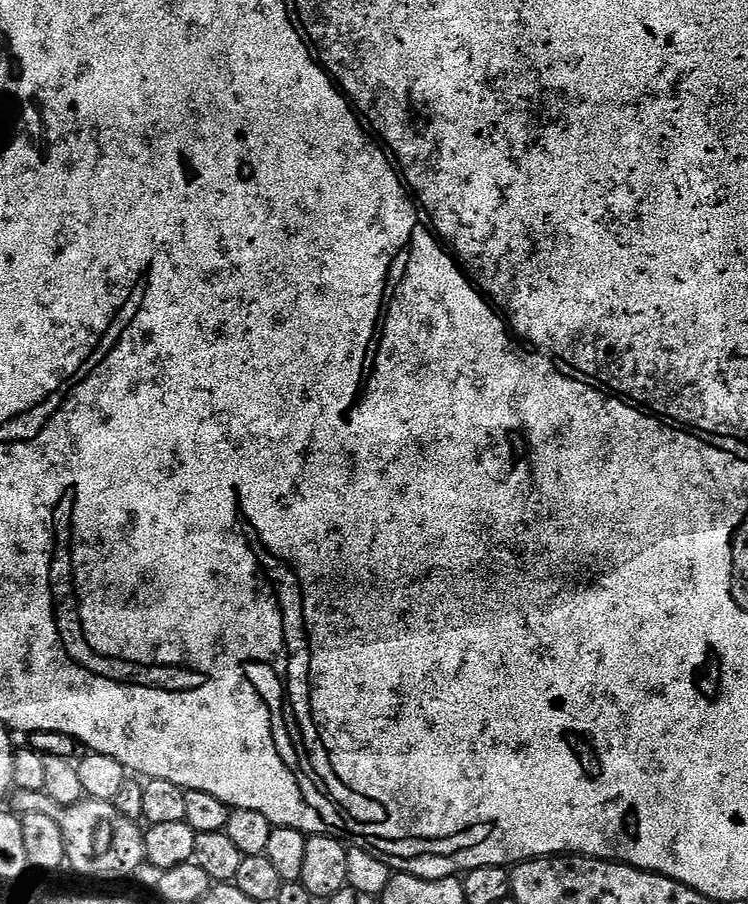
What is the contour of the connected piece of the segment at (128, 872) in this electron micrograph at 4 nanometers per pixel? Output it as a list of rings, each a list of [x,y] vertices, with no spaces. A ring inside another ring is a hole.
[[[16,788],[10,796],[10,808],[16,814],[46,814],[46,818],[52,818],[58,824],[58,830],[62,830],[64,839],[64,854],[67,863],[80,876],[93,876],[96,880],[112,880],[115,876],[132,876],[139,870],[140,864],[145,863],[144,858],[144,832],[141,825],[135,820],[130,820],[117,810],[115,803],[106,800],[83,799],[77,804],[71,804],[69,808],[61,808],[55,804],[45,792],[34,790],[22,790]]]

